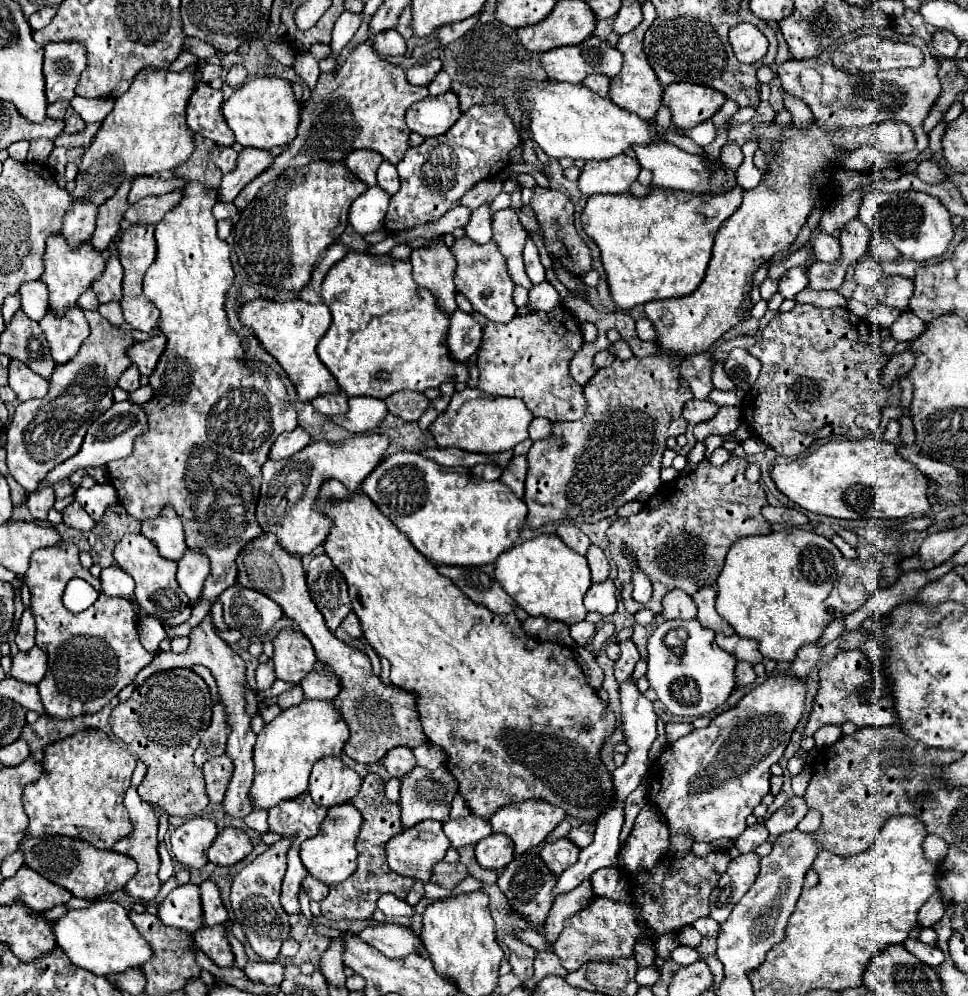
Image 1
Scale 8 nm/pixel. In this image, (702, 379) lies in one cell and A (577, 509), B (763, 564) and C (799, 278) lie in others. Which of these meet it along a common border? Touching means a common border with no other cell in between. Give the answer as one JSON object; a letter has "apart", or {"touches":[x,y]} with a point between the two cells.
{"A":{"touches":[684,378]},"B":"apart","C":"apart"}

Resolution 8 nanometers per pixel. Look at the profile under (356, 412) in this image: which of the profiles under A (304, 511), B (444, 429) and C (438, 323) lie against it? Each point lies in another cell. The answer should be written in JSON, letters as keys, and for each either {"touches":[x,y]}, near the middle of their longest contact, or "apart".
{"A":{"touches":[365,433]},"B":"apart","C":{"touches":[367,396]}}

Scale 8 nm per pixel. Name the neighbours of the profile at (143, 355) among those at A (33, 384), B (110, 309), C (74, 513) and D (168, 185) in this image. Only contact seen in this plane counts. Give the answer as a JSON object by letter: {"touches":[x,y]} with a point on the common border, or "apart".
{"A":"apart","B":"apart","C":"apart","D":"apart"}

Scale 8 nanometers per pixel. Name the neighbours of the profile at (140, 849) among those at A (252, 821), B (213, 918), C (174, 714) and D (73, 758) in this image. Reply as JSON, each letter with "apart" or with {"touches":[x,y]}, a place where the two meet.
{"A":"apart","B":"apart","C":{"touches":[142,798]},"D":{"touches":[129,816]}}

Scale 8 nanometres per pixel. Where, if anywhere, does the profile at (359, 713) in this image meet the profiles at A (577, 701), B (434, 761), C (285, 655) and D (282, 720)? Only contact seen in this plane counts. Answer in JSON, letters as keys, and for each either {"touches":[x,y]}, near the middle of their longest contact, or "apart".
{"A":{"touches":[415,706]},"B":{"touches":[419,745]},"C":{"touches":[307,638]},"D":{"touches":[345,722]}}

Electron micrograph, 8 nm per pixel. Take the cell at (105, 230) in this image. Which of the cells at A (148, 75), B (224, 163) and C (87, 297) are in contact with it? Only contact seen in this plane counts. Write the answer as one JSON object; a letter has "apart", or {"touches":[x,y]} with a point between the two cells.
{"A":{"touches":[115,191]},"B":"apart","C":"apart"}

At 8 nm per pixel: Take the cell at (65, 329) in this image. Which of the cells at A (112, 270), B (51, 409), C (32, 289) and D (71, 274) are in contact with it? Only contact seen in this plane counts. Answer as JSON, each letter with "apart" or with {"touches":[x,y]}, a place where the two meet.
{"A":"apart","B":{"touches":[82,342]},"C":{"touches":[43,315]},"D":{"touches":[64,312]}}

